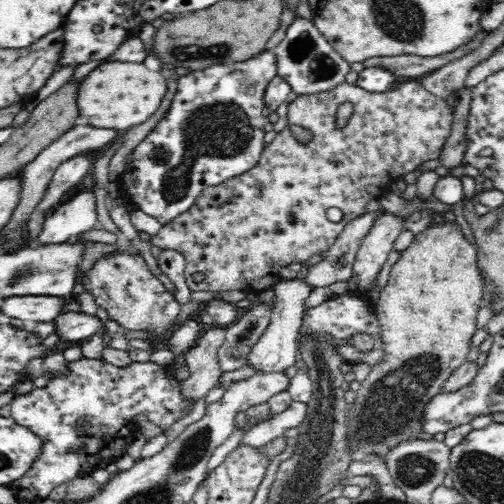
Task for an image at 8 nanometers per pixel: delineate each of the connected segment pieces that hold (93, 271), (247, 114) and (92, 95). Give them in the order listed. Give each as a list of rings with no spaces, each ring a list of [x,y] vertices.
[[[116,250],[106,254],[85,273],[79,271],[77,278],[80,278],[80,286],[92,295],[97,306],[106,310],[109,320],[117,322],[126,331],[153,328],[160,335],[180,314],[179,302],[174,300],[171,292],[138,253]]]
[[[266,49],[245,61],[217,64],[206,70],[190,71],[179,76],[168,110],[125,158],[125,169],[115,181],[118,196],[129,208],[142,210],[165,225],[192,207],[204,187],[220,184],[224,179],[254,168],[265,145],[262,127],[268,122],[263,98],[270,80],[275,76],[278,76],[278,57],[273,50]]]
[[[110,60],[99,64],[78,84],[78,114],[94,128],[114,128],[121,133],[148,120],[166,94],[166,82],[160,72],[144,68],[144,63]]]

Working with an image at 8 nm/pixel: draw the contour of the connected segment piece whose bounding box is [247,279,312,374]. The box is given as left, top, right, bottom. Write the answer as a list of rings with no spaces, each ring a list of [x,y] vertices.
[[[303,280],[278,281],[274,286],[277,297],[276,308],[272,312],[270,324],[260,336],[258,342],[252,346],[250,358],[247,364],[253,364],[259,372],[286,374],[288,368],[294,365],[297,353],[297,338],[299,336],[299,326],[301,325],[302,313],[306,310],[302,305],[304,298],[312,290]]]

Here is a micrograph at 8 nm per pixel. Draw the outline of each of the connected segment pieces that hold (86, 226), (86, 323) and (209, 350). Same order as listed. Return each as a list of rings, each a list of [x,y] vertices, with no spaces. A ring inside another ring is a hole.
[[[88,189],[58,204],[46,215],[38,241],[46,245],[58,244],[97,227],[96,194]]]
[[[81,311],[60,313],[53,320],[53,326],[53,333],[58,336],[58,342],[78,343],[83,339],[90,339],[96,331],[104,332],[104,325],[98,317]]]
[[[213,325],[200,336],[195,346],[181,354],[183,362],[185,362],[191,370],[191,377],[180,382],[182,383],[182,391],[184,391],[186,397],[192,397],[192,399],[197,402],[200,398],[206,397],[208,391],[218,382],[218,378],[220,378],[223,372],[219,368],[217,350],[228,340],[229,327]]]

